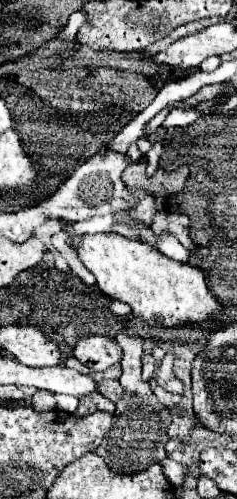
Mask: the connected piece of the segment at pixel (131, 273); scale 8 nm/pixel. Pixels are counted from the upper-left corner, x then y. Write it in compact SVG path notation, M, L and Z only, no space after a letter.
M58 222L62 230L78 240L74 244L84 266L96 276L98 288L110 296L126 302L132 312L144 318L148 324L162 326L182 326L186 322L204 322L218 316L220 304L210 294L202 270L190 264L176 262L164 256L160 250L148 246L140 240L130 240L126 236L114 232L98 232L98 234L76 234L68 228L74 222Z

